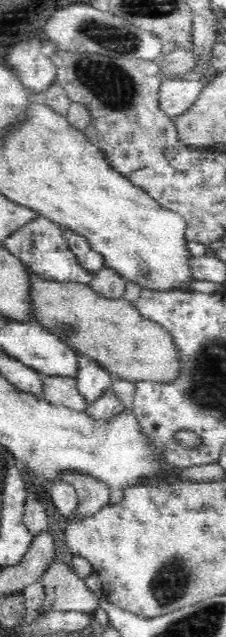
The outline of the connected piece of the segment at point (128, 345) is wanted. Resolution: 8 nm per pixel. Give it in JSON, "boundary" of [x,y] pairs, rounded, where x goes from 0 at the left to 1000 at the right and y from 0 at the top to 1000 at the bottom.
{"boundary":[[[142,427],[137,430],[146,430],[142,469],[150,469],[155,504],[186,509],[204,518],[265,531],[265,534],[274,534],[288,540],[301,540],[301,543],[319,545],[319,548],[327,548],[345,556],[381,557],[403,564],[429,565],[504,593],[549,595],[597,601],[690,600],[708,603],[743,603],[743,600],[779,600],[779,597],[805,590],[805,560],[796,560],[796,548],[779,545],[757,523],[743,521],[743,518],[730,518],[717,509],[695,507],[673,501],[655,501],[655,498],[633,498],[588,476],[575,476],[566,471],[549,469],[549,466],[527,469],[482,469],[438,465],[403,455],[394,446],[354,446],[336,440],[239,443],[230,440],[195,440]]]}

